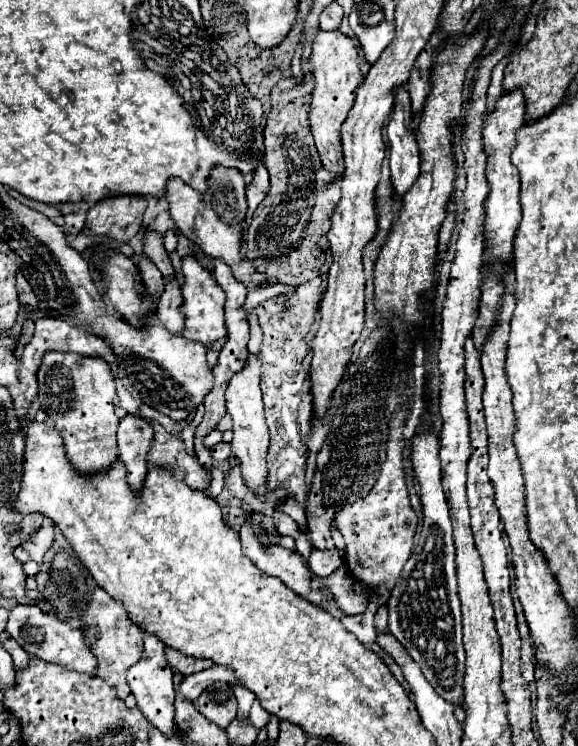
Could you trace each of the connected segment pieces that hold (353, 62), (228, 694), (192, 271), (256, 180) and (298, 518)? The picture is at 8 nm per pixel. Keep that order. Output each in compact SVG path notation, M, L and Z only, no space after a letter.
M340 29L336 31L318 31L312 43L312 55L308 59L310 75L314 79L314 91L312 91L312 103L310 103L310 131L314 135L316 149L320 153L322 165L328 167L332 173L344 171L342 161L342 147L340 147L340 125L344 123L352 103L354 103L354 89L364 79L360 71L360 57L358 47L352 37L344 35Z
M212 683L198 699L196 709L220 729L236 719L236 697L226 683Z
M182 257L182 275L184 275L182 295L184 295L184 315L186 315L184 337L200 341L204 343L204 347L210 347L214 341L226 335L224 291L220 291L220 285L216 283L216 279L212 279L212 273L206 267L202 267L194 257Z
M256 163L256 171L254 171L254 177L252 177L252 183L246 187L246 199L248 199L248 215L246 215L246 229L252 221L252 213L254 209L258 207L258 203L266 197L270 189L270 183L268 183L268 171L262 163Z
M288 497L284 507L282 508L283 512L289 515L298 523L299 526L307 525L307 517L302 505L296 503L292 497Z

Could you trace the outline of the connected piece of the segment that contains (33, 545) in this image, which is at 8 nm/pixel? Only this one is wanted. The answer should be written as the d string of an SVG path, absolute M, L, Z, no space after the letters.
M42 525L28 539L24 539L20 547L26 549L36 563L42 563L42 557L48 551L48 547L52 545L52 539L54 539L52 525Z

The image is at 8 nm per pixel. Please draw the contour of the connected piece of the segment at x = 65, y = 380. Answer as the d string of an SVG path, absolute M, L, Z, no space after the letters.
M48 353L38 369L38 401L46 415L52 415L54 429L62 435L72 469L82 475L104 473L118 457L114 395L114 379L108 363L102 359L76 353Z

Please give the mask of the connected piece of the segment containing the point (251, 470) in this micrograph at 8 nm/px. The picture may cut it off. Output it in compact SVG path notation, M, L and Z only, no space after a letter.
M260 351L248 353L248 359L236 375L232 375L226 389L226 411L232 415L232 455L240 461L242 477L254 493L264 493L266 481L266 449L268 449L268 427L264 419L262 391L260 391Z

